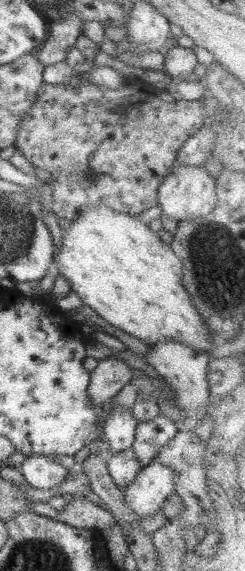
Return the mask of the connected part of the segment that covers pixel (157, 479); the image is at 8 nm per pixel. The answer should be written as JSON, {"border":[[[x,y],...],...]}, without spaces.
{"border":[[[153,460],[141,468],[135,481],[123,490],[125,504],[143,519],[163,507],[166,499],[175,492],[175,470],[161,460]]]}

